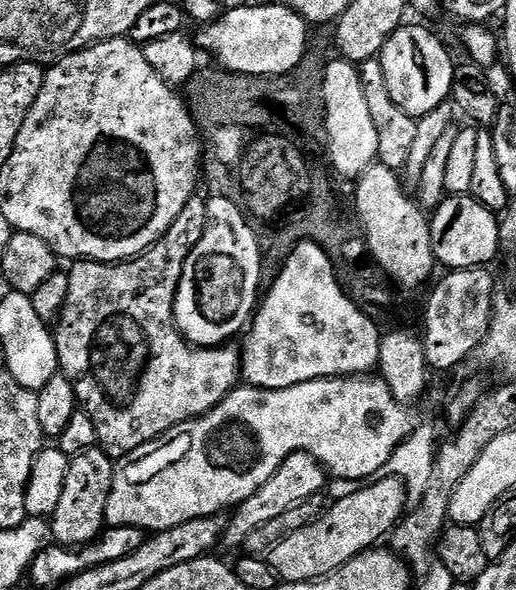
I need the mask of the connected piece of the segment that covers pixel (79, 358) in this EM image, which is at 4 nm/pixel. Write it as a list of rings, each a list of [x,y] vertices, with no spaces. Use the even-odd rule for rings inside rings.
[[[190,199],[164,237],[136,259],[118,264],[78,260],[68,272],[66,302],[54,328],[59,371],[72,381],[79,407],[94,422],[98,447],[108,456],[126,458],[138,446],[188,420],[197,420],[214,410],[241,383],[239,347],[198,348],[189,344],[176,327],[176,288],[186,258],[198,246],[207,225],[207,203]]]

